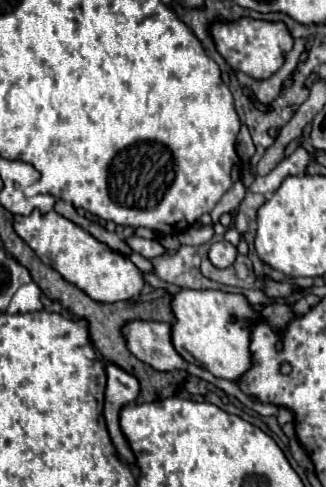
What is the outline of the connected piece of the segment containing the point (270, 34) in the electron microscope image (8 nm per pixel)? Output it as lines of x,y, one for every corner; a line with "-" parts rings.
238,19
234,23
214,23
212,37
216,41
218,53
238,71
254,77
254,79
268,79
274,75
282,63
284,55
294,47
294,39
290,37
284,23
268,23
258,19

